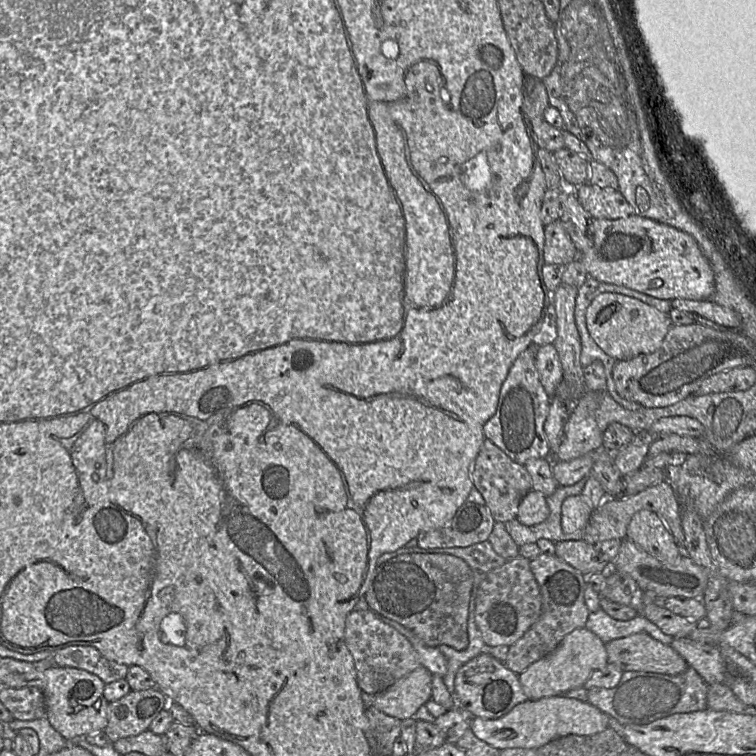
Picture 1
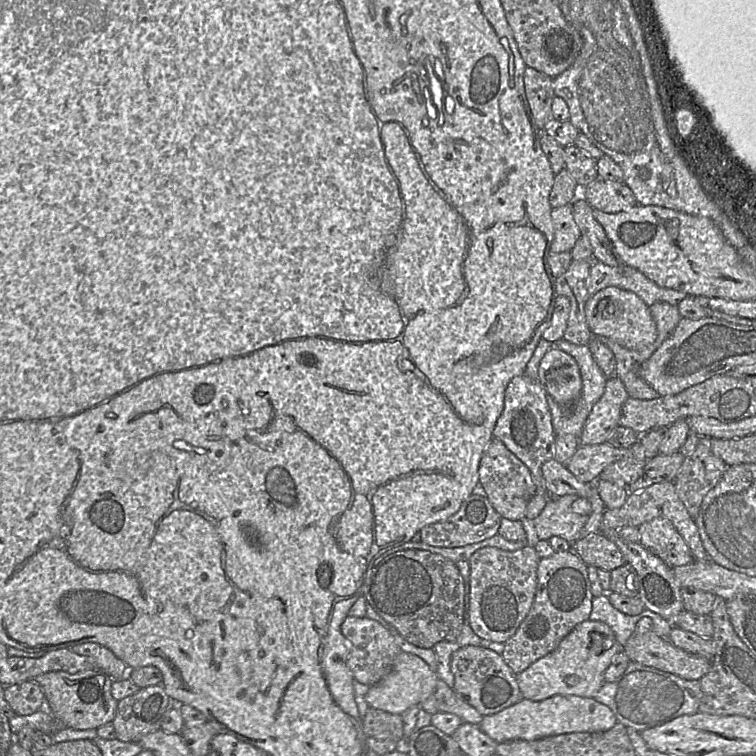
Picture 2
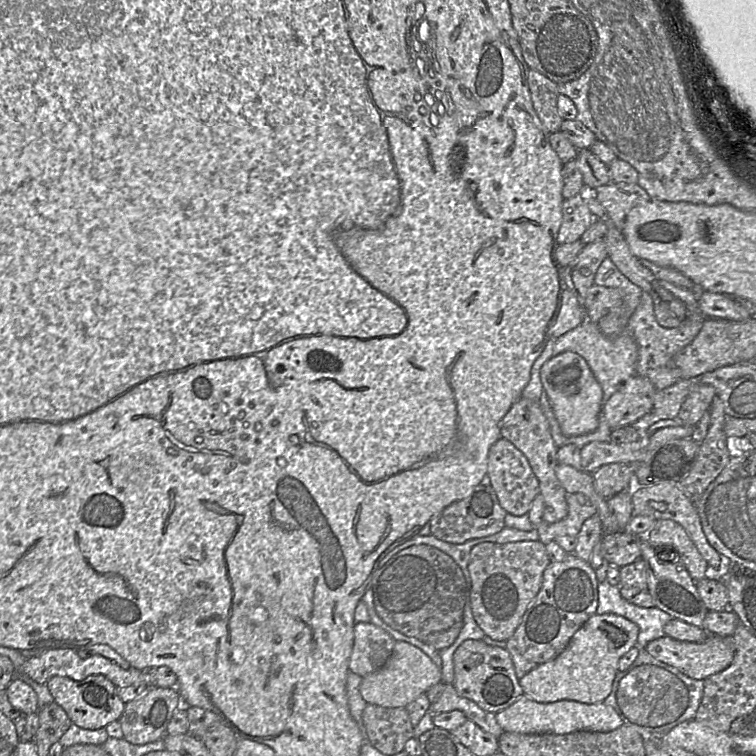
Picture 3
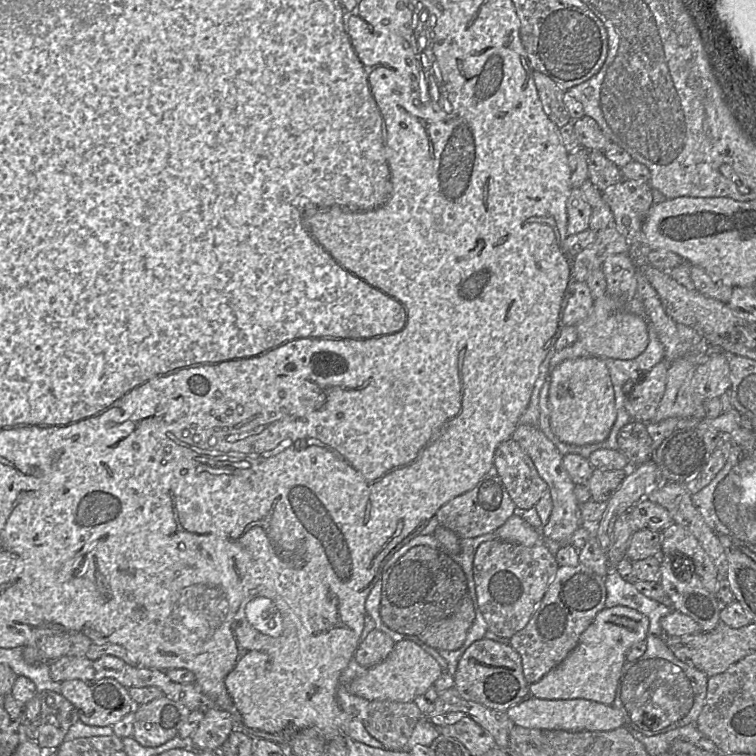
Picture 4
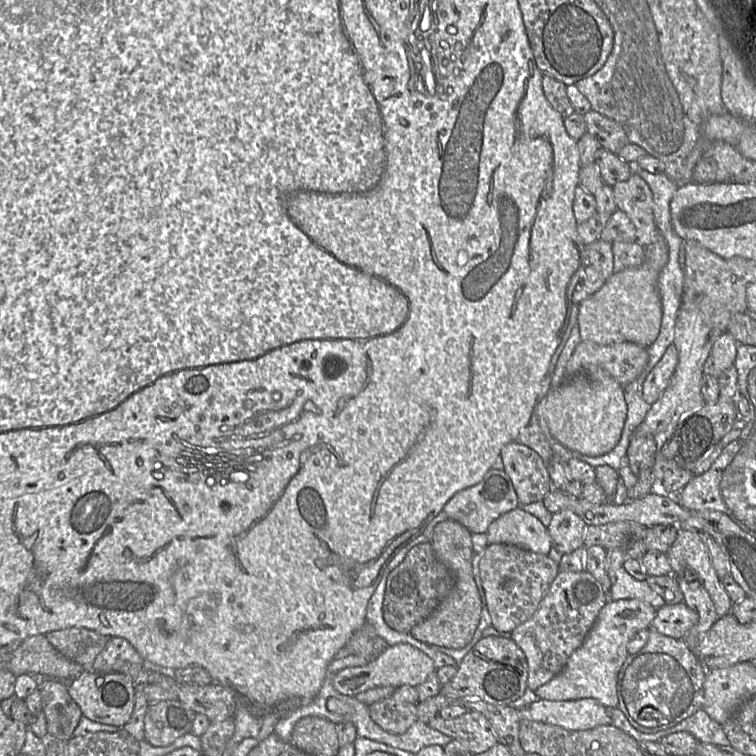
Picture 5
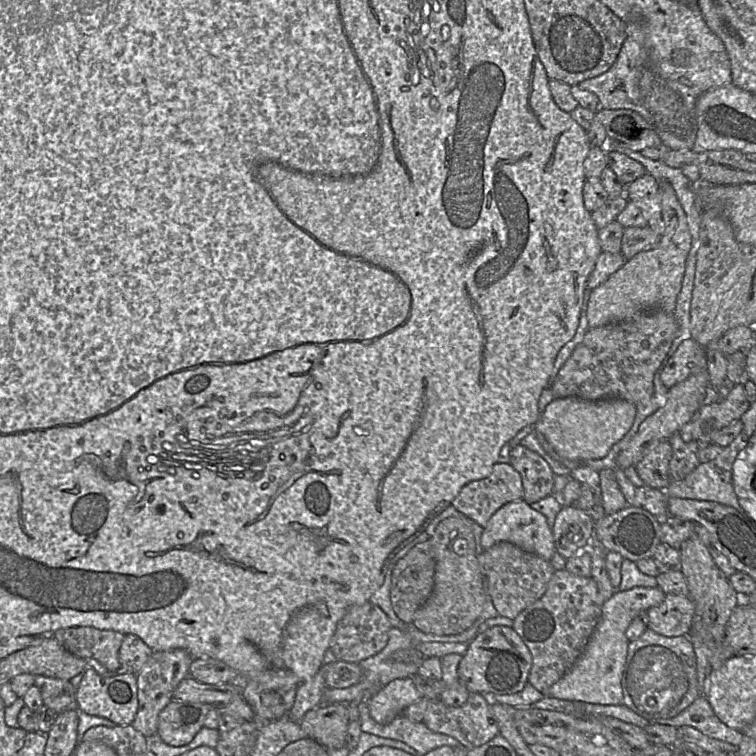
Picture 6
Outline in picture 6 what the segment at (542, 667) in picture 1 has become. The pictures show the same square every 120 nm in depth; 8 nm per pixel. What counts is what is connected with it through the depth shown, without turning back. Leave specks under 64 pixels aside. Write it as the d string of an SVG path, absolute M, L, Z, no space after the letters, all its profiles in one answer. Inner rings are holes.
M634 587L614 593L604 602L601 617L584 650L572 667L550 687L548 696L600 705L623 704L621 679L629 645L626 631L636 616L661 604L665 596L659 587Z

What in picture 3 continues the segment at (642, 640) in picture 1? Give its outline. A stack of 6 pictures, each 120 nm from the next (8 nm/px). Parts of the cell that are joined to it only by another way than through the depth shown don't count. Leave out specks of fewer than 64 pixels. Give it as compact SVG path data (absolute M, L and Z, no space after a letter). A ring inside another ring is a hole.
M710 635L708 639L701 643L679 641L663 636L650 641L644 648L655 659L677 668L686 676L697 680L705 680L713 674L723 671L732 663L736 644L732 635Z

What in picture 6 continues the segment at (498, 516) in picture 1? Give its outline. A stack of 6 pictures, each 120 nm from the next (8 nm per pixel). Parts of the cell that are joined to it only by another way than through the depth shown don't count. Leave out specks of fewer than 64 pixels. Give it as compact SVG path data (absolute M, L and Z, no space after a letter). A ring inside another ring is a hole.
M518 444L510 451L509 463L521 476L525 502L532 504L553 494L554 473L536 452Z

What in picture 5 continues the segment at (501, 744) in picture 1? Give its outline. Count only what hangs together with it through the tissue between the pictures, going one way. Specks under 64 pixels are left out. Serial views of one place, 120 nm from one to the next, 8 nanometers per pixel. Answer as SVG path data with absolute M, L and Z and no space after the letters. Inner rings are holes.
M593 698L570 701L540 699L519 712L522 719L556 725L567 730L588 730L612 723L607 708Z

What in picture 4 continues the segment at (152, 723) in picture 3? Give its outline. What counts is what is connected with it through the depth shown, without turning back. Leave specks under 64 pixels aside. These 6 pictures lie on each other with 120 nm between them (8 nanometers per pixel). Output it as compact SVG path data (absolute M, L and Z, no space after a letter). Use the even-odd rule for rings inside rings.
M165 695L135 705L133 738L144 747L158 747L178 736L191 710Z

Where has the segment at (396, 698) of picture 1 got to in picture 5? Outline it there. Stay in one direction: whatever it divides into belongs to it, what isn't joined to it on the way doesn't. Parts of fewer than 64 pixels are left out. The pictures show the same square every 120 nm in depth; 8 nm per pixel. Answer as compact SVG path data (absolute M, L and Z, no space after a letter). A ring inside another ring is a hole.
M399 643L388 646L364 666L347 667L338 671L334 675L333 686L339 693L348 696L355 696L379 686L398 688L410 685L417 687L434 671L436 671L434 663L425 653L410 644Z

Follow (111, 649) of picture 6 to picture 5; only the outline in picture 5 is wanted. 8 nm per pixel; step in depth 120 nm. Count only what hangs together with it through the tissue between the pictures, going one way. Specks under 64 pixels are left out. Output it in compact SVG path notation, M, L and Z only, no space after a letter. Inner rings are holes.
M71 627L45 634L51 645L63 656L85 668L92 666L109 638L84 627Z

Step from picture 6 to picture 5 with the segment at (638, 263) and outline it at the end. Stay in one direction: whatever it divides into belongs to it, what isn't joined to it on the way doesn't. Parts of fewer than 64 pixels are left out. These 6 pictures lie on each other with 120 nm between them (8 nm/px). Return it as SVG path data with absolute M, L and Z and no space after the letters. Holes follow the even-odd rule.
M660 233L645 249L646 257L640 266L613 273L597 292L579 304L581 341L597 345L631 342L645 348L655 342L663 316L658 278L668 262L669 247Z

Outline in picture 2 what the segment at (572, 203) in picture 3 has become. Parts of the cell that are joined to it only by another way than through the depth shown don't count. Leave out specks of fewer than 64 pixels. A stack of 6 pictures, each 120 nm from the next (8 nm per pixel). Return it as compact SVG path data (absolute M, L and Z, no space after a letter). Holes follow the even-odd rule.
M572 203L552 208L553 240L549 254L570 252L581 236L574 219Z

